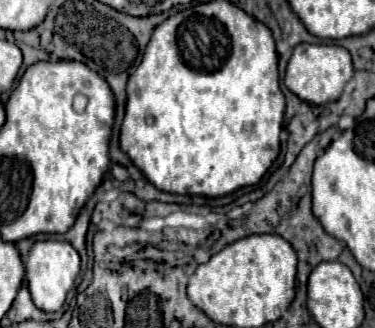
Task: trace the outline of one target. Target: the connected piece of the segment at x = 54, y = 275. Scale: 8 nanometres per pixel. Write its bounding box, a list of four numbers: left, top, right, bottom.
[26,240,80,312]

